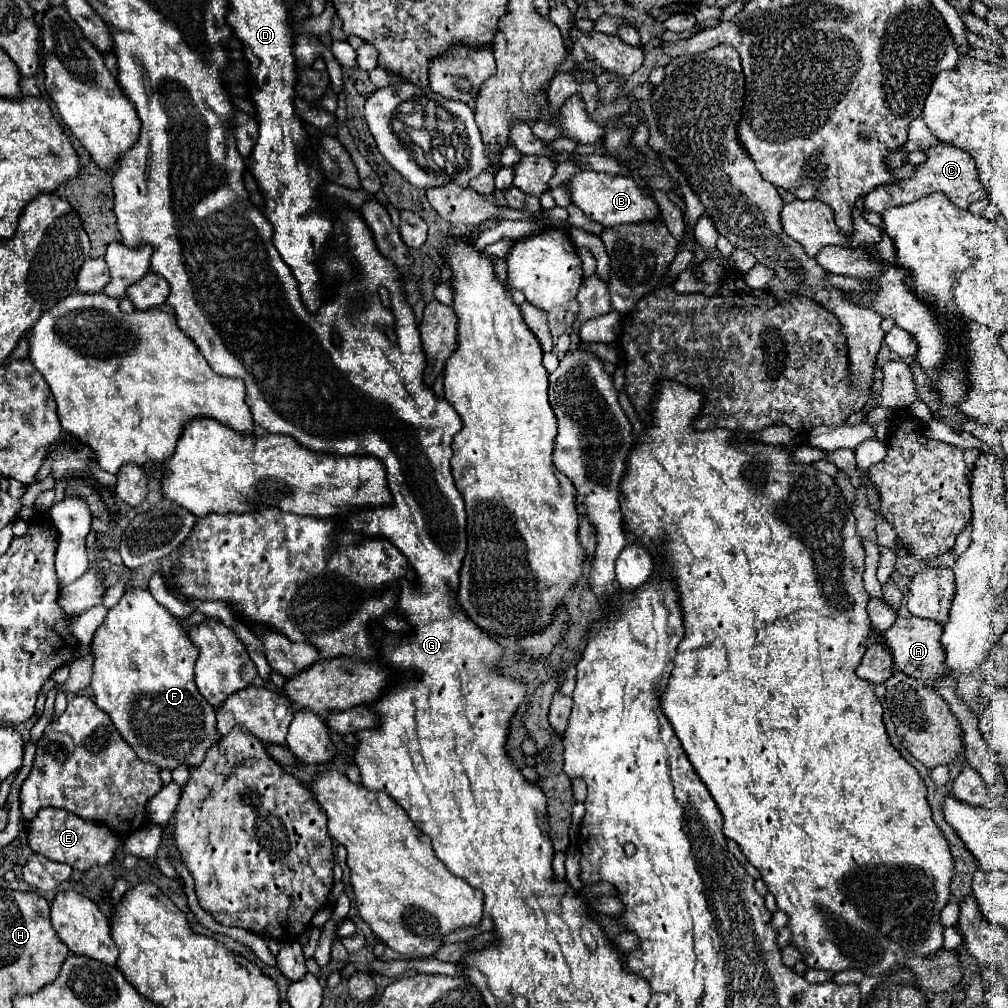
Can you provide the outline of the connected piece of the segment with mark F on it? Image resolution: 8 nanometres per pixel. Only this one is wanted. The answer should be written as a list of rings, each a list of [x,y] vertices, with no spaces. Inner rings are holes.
[[[130,588],[124,592],[122,600],[108,610],[104,622],[94,632],[90,648],[94,656],[94,674],[90,680],[94,702],[110,716],[116,730],[134,748],[138,758],[162,770],[174,770],[180,764],[190,768],[200,766],[206,752],[220,736],[216,732],[216,710],[200,696],[194,684],[198,648],[182,624],[160,606],[146,588]]]

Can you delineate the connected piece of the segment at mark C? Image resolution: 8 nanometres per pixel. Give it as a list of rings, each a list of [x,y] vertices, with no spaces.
[[[938,142],[936,146],[930,146],[924,152],[928,158],[926,158],[926,162],[922,162],[914,168],[914,176],[910,176],[906,180],[896,180],[896,184],[890,184],[888,188],[874,188],[866,196],[864,208],[882,214],[886,208],[910,204],[914,200],[924,198],[934,192],[946,194],[950,198],[950,202],[954,202],[960,208],[968,208],[968,204],[986,196],[986,188],[980,184],[978,172],[974,168],[974,160],[968,156],[968,152],[964,152],[962,148],[956,148],[954,144],[948,144],[948,142]]]

